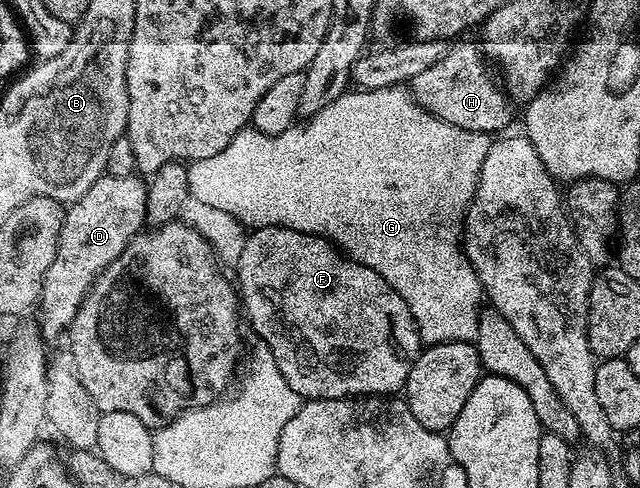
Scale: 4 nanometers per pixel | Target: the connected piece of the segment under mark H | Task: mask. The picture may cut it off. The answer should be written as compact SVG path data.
M454 44L443 62L433 63L433 67L428 67L426 71L421 71L421 75L412 78L409 82L409 92L419 106L434 117L440 117L445 123L453 123L453 127L461 127L465 131L495 135L503 131L498 129L503 129L510 123L513 102L500 78L498 76L495 78L490 68L492 69L492 66L488 58L481 52L478 44Z

